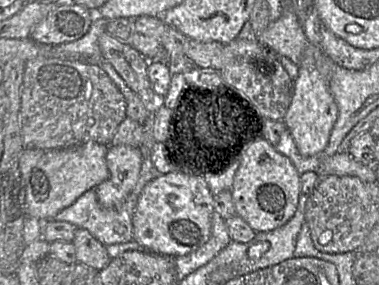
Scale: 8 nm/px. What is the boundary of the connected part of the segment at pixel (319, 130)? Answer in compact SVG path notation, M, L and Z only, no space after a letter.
M299 66L299 74L293 82L291 103L283 121L302 155L322 154L328 144L337 116L338 107L324 77L316 68Z

